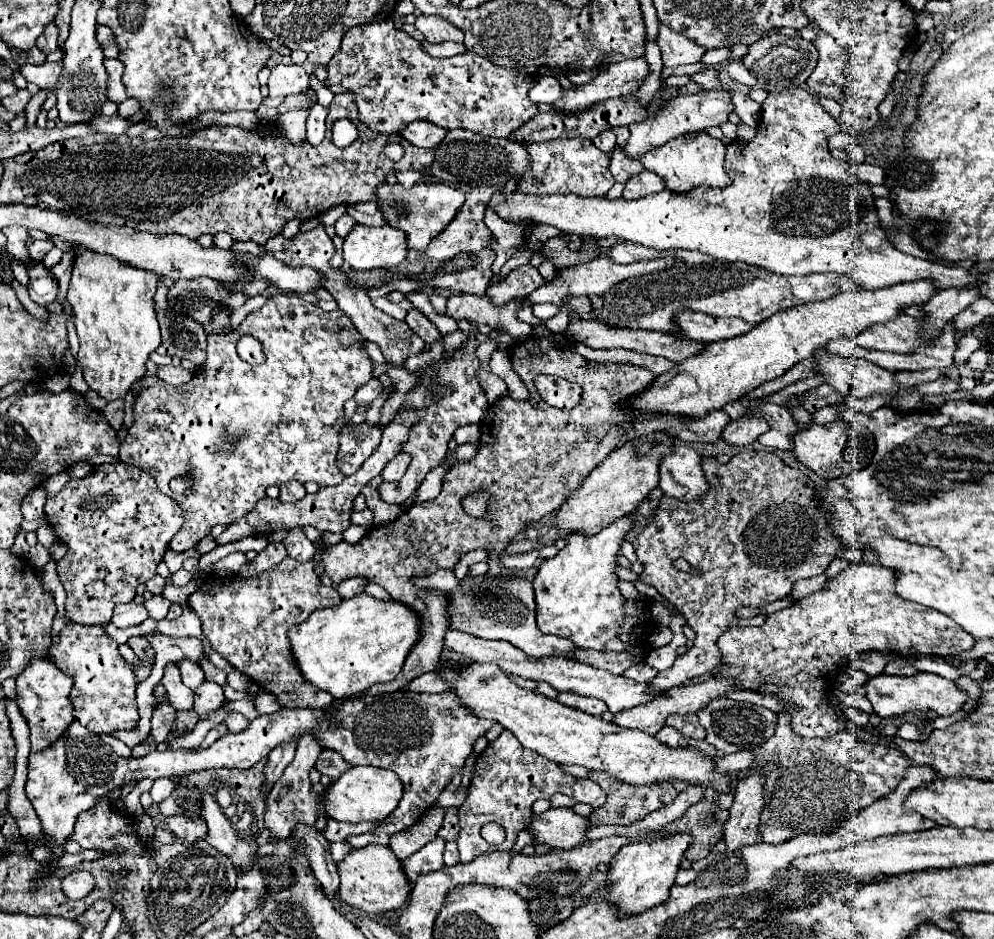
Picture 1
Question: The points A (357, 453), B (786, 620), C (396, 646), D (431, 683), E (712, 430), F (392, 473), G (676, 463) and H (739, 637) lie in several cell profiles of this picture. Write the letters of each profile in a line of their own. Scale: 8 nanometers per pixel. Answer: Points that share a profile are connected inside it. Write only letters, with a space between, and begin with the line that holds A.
A
B H
C
D
E
F
G

